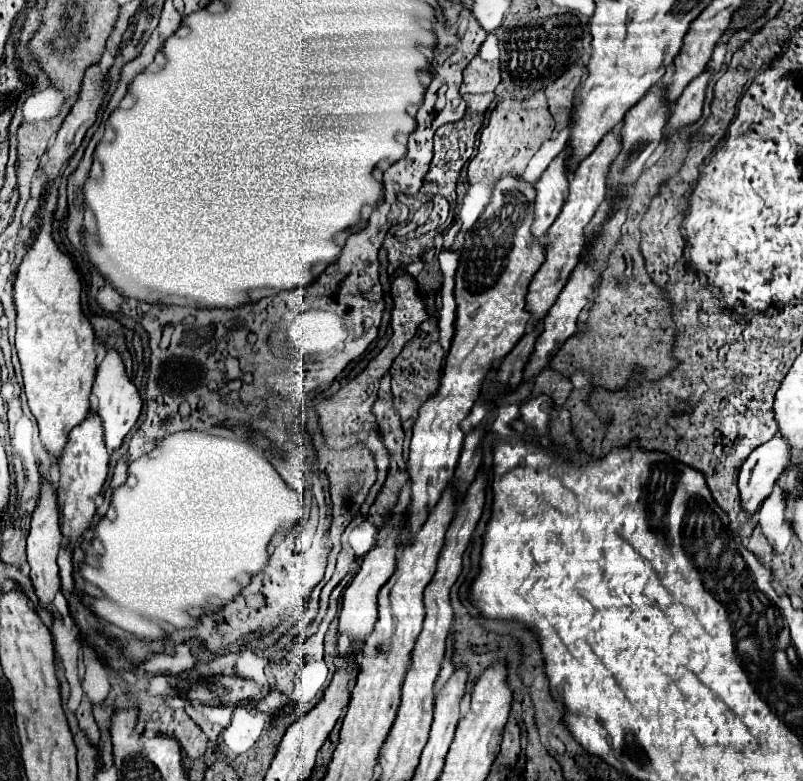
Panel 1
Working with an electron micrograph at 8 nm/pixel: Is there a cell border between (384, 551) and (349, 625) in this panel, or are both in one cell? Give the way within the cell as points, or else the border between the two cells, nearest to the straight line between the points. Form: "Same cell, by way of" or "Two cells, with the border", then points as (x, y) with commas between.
Same cell, by way of (367, 589)

